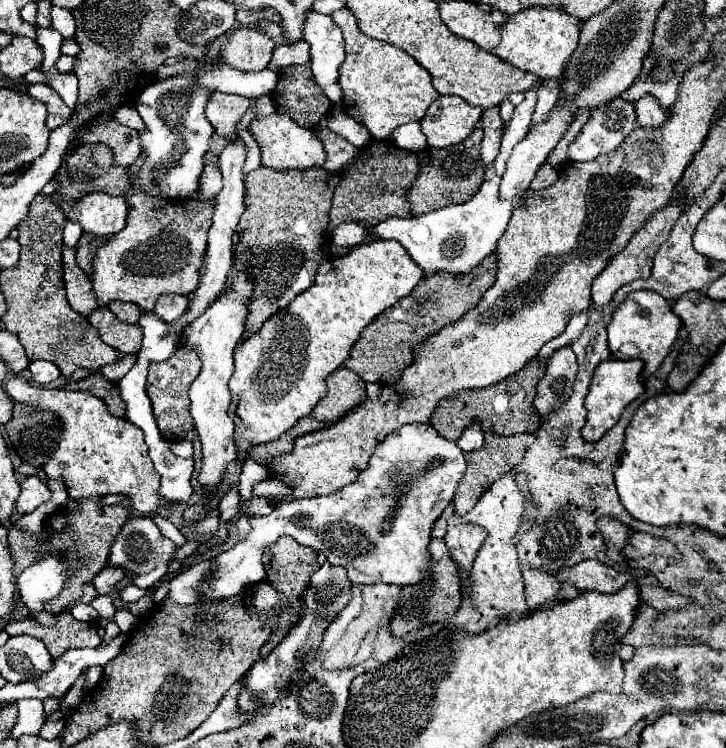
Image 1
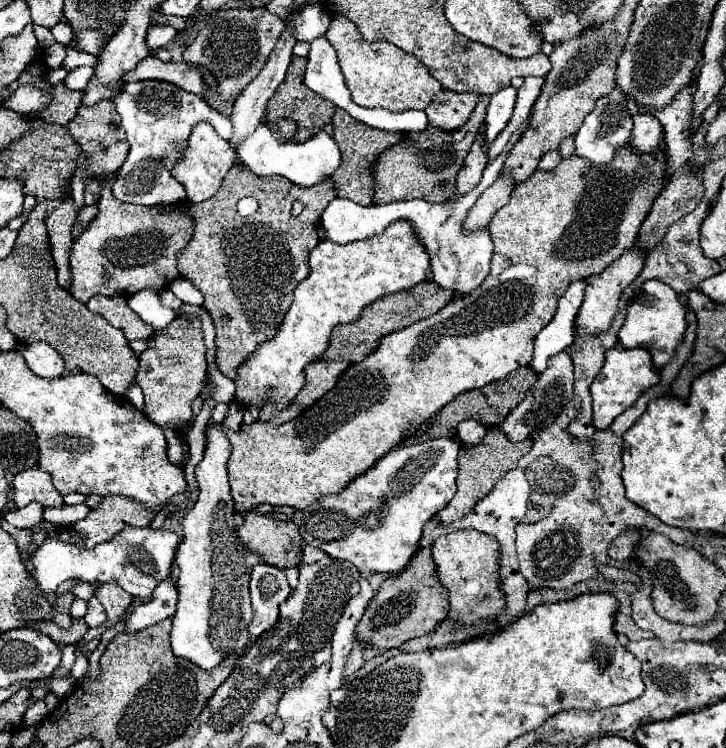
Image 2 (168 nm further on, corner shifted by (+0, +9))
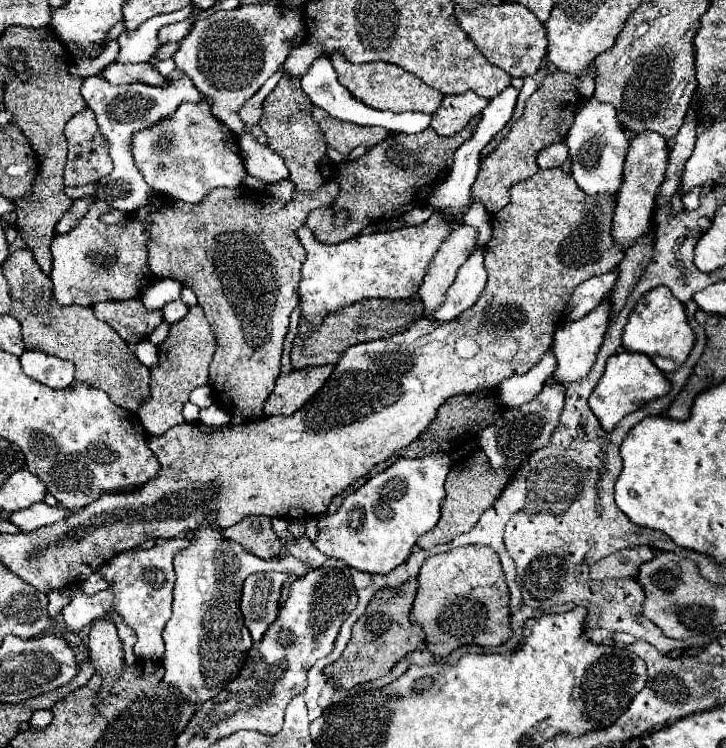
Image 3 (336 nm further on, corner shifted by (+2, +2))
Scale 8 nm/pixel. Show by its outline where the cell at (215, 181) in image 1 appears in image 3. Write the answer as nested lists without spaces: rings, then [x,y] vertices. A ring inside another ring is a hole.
[[[184,103],[172,119],[132,137],[134,159],[146,183],[174,199],[200,203],[216,187],[238,187],[244,177],[238,137],[212,117],[208,103]]]

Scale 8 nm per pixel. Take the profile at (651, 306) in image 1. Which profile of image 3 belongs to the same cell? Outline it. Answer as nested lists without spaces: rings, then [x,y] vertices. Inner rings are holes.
[[[654,287],[644,293],[632,309],[622,333],[622,345],[626,351],[648,355],[654,365],[664,373],[676,371],[686,361],[692,343],[694,331],[690,329],[688,319],[684,315],[684,305],[670,293],[668,287]]]

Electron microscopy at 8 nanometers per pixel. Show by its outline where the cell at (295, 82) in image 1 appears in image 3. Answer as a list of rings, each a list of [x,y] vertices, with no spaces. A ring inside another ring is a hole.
[[[284,75],[276,85],[276,89],[264,99],[264,115],[260,119],[260,127],[268,137],[268,147],[284,159],[292,183],[296,185],[298,191],[304,193],[308,191],[312,193],[324,183],[316,165],[318,159],[322,159],[326,153],[326,139],[324,139],[324,131],[316,125],[316,119],[312,117],[312,109],[314,105],[304,95],[300,87],[300,79]]]

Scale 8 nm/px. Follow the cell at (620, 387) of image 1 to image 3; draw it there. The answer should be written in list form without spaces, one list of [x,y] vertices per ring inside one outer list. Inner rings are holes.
[[[616,353],[608,359],[606,371],[590,395],[590,409],[598,417],[604,431],[612,431],[614,425],[628,413],[640,409],[644,403],[658,399],[670,391],[670,383],[664,373],[642,353]]]

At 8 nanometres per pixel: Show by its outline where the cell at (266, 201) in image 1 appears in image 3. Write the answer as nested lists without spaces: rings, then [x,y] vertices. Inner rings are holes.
[[[326,181],[324,185],[320,185],[318,191],[314,193],[302,193],[302,191],[294,191],[294,197],[290,201],[280,201],[280,199],[274,199],[268,191],[252,191],[250,187],[220,187],[216,191],[210,191],[202,203],[198,205],[190,205],[190,203],[180,203],[172,197],[158,197],[158,199],[152,199],[152,203],[148,207],[142,207],[138,209],[134,215],[138,219],[144,219],[146,223],[150,223],[150,241],[148,241],[148,263],[150,263],[150,269],[154,275],[158,277],[170,277],[170,279],[176,279],[180,281],[182,285],[188,285],[196,297],[198,297],[198,305],[204,309],[206,313],[206,319],[216,335],[216,351],[214,351],[214,359],[210,363],[210,385],[216,393],[222,393],[222,395],[214,395],[214,401],[220,405],[220,407],[226,407],[226,411],[230,411],[232,415],[238,415],[242,419],[260,419],[262,417],[262,407],[264,407],[264,401],[268,399],[268,395],[272,393],[274,389],[274,383],[276,383],[276,377],[280,375],[280,355],[282,355],[282,343],[284,343],[284,335],[288,331],[288,323],[290,323],[290,313],[294,311],[294,307],[298,305],[298,283],[300,283],[300,267],[306,259],[306,249],[304,245],[300,243],[300,239],[296,237],[296,229],[306,225],[306,217],[308,217],[308,211],[314,211],[314,209],[320,209],[320,207],[328,207],[338,195],[338,183],[334,181]]]

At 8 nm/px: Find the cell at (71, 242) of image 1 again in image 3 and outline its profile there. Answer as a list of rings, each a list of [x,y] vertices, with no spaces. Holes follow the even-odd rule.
[[[84,109],[84,111],[76,113],[66,123],[64,135],[68,141],[68,161],[64,167],[64,185],[66,187],[80,187],[80,185],[88,185],[88,183],[98,183],[102,177],[110,175],[114,165],[108,155],[108,143],[98,129],[96,115],[92,109]]]

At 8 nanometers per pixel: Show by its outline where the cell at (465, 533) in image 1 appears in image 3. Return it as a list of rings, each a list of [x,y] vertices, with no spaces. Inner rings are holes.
[[[464,545],[426,559],[418,575],[412,619],[424,627],[434,655],[446,657],[460,645],[494,647],[512,637],[508,597],[498,555],[484,545]]]

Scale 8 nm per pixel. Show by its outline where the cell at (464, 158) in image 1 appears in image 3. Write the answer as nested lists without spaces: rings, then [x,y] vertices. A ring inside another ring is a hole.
[[[480,115],[472,117],[470,123],[452,137],[440,137],[432,127],[416,135],[392,135],[386,141],[374,145],[360,159],[340,163],[332,167],[332,177],[340,185],[340,193],[330,207],[316,209],[308,215],[308,229],[320,243],[340,243],[358,235],[366,219],[394,219],[414,207],[428,207],[430,189],[440,185],[452,167],[456,149],[468,141],[480,121]],[[348,209],[352,213],[352,223],[348,227],[332,227],[332,211]]]

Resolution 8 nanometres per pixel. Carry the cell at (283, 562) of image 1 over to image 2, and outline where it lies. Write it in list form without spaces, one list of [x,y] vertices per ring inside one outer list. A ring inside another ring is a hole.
[[[248,512],[244,514],[238,536],[256,552],[262,554],[266,564],[288,568],[302,562],[300,544],[304,542],[294,522],[284,522],[268,514]]]

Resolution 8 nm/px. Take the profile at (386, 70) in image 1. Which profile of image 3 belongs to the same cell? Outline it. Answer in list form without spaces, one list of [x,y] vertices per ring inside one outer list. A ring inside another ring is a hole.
[[[332,53],[330,61],[338,73],[338,81],[364,105],[372,107],[372,109],[386,109],[392,113],[404,113],[404,111],[420,111],[420,113],[428,113],[432,115],[444,95],[426,85],[422,79],[418,79],[416,75],[404,71],[402,67],[394,65],[394,63],[386,63],[386,61],[372,61],[372,63],[350,63],[342,53]]]

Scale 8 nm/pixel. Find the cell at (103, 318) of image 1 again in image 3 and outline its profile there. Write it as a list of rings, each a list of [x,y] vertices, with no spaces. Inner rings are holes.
[[[140,299],[102,301],[92,305],[96,319],[108,323],[128,345],[136,345],[150,337],[162,323],[162,311],[146,311]]]

